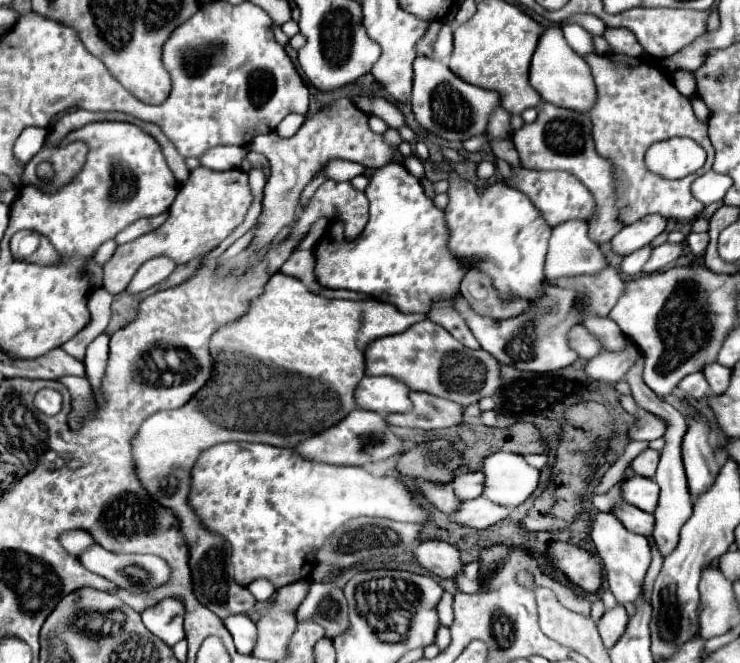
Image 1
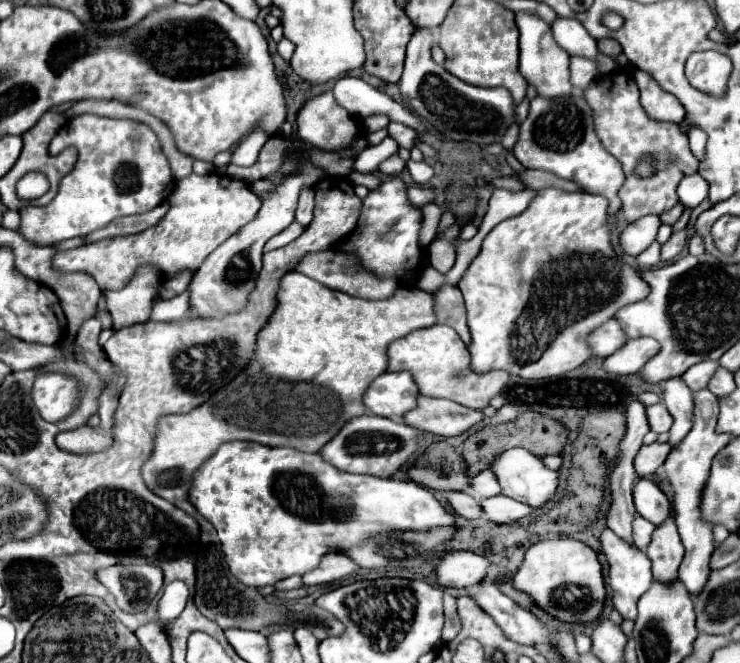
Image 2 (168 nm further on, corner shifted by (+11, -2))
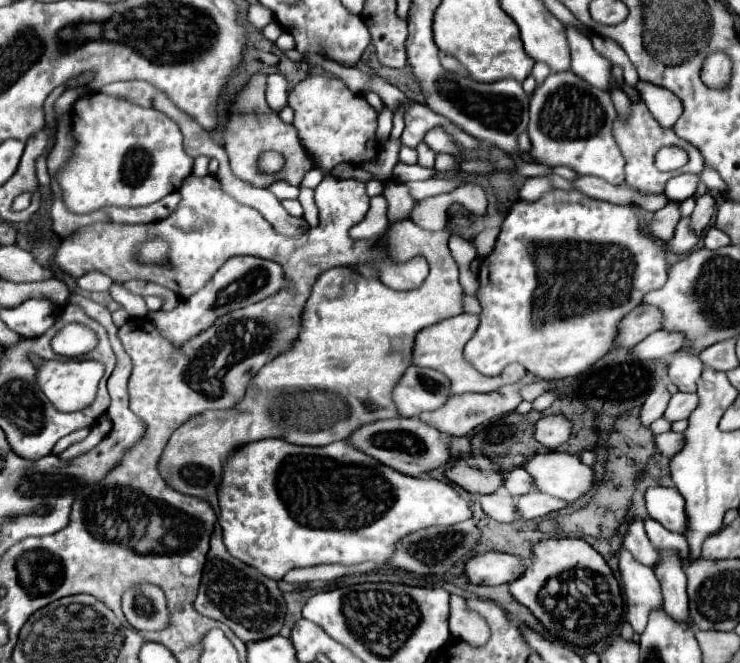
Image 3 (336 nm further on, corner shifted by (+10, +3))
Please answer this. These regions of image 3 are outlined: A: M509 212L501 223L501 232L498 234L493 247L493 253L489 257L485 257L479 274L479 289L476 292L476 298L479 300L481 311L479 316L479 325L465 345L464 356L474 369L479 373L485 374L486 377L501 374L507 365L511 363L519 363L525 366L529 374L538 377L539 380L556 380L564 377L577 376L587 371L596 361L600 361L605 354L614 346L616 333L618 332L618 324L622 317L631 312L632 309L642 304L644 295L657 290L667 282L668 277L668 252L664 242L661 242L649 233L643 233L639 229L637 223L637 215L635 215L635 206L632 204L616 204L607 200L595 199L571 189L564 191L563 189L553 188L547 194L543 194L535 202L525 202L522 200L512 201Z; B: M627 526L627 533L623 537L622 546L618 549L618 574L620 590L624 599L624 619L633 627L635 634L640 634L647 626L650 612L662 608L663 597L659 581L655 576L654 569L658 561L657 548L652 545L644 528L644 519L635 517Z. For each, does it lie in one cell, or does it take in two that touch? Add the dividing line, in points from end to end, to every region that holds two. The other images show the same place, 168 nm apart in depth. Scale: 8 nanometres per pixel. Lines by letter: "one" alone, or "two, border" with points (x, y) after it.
A: one
B: two, border (622, 546), (641, 563), (651, 567)

